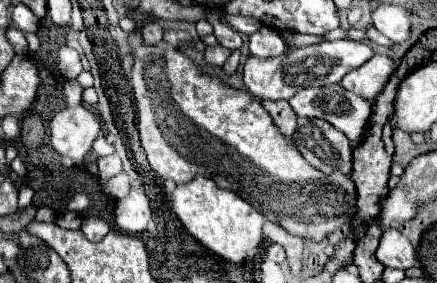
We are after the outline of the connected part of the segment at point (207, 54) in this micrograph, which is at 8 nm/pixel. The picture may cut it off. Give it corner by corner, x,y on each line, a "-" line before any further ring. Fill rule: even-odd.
222,45
206,47
206,51
204,51
204,61
206,61
206,65
222,67
230,55
232,55
232,51
226,49
226,47
222,47

